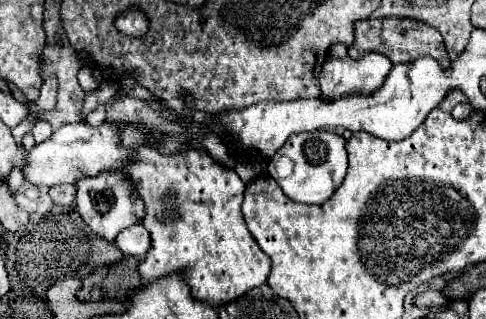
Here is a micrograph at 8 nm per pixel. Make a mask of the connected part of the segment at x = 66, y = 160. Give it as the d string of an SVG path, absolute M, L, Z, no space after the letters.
M104 121L100 127L90 127L88 123L70 123L54 131L54 135L36 145L28 153L28 165L24 167L24 177L32 185L60 185L76 183L78 177L96 177L102 171L122 171L134 159L134 147L124 147L120 129L116 123Z

